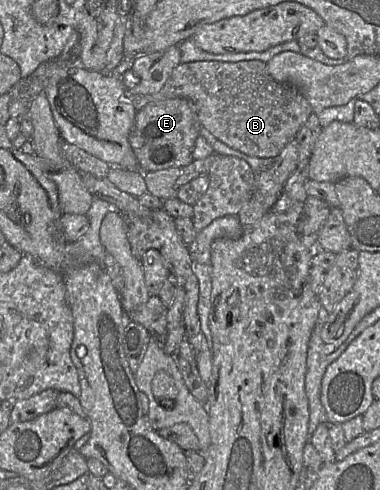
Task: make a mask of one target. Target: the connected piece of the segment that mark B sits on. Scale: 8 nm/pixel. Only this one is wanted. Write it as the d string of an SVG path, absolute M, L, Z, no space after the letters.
M260 60L179 63L159 92L151 95L127 92L127 99L137 111L149 103L173 98L190 100L200 124L215 138L258 158L276 158L313 113L302 92L295 86L273 79L267 63Z

